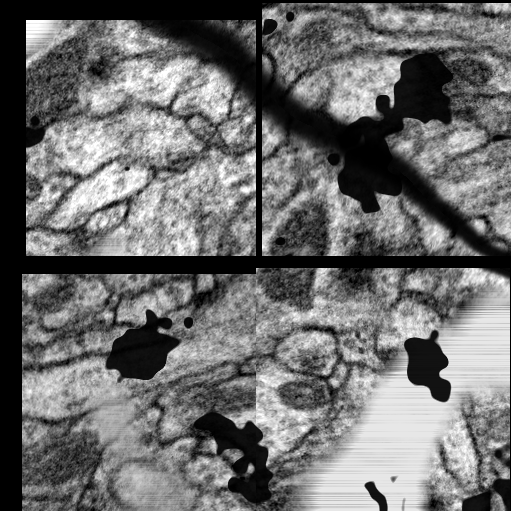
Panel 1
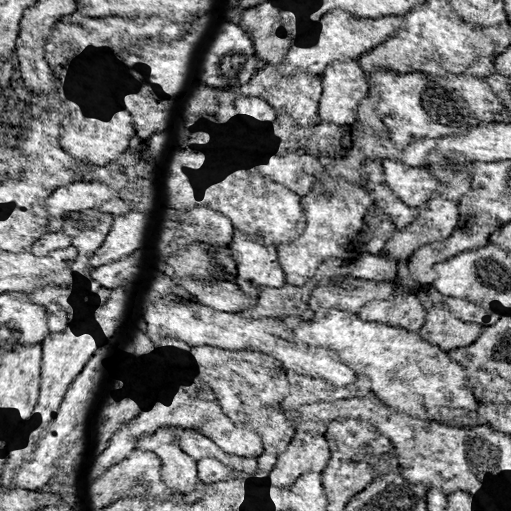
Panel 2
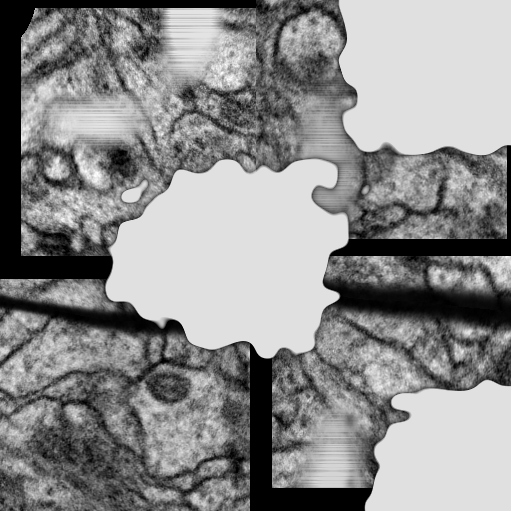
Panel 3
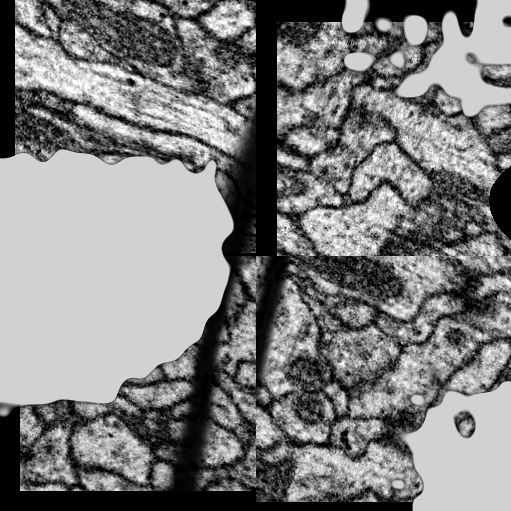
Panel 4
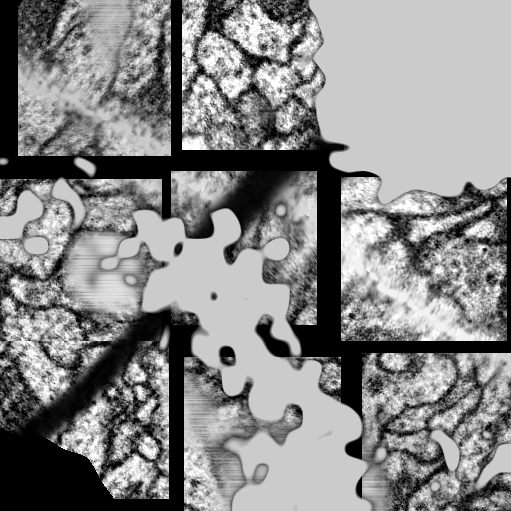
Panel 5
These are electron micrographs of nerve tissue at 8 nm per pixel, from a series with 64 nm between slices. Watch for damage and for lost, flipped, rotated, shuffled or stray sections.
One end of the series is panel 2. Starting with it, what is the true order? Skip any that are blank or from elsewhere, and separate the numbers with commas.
2, 5, 3, 1, 4

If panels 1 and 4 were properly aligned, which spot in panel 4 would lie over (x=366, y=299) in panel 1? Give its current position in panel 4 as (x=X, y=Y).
(x=347, y=485)

